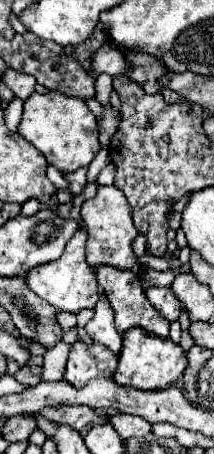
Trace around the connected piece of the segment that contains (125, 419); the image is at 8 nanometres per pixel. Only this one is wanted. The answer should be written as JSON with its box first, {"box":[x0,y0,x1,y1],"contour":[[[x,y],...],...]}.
{"box":[108,412,150,438],"contour":[[[122,412],[112,414],[108,424],[112,424],[112,428],[116,428],[116,432],[122,438],[142,438],[150,432],[148,420],[144,420],[142,416],[132,416],[132,414],[122,414]]]}

